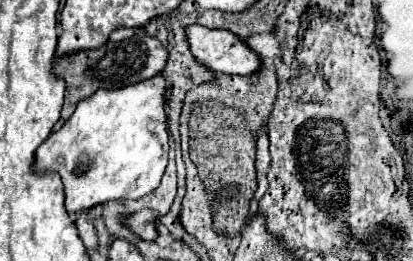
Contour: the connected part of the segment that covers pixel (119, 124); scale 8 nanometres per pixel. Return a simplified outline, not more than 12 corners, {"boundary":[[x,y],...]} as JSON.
{"boundary":[[164,74],[78,102],[36,152],[80,212],[160,186]]}

